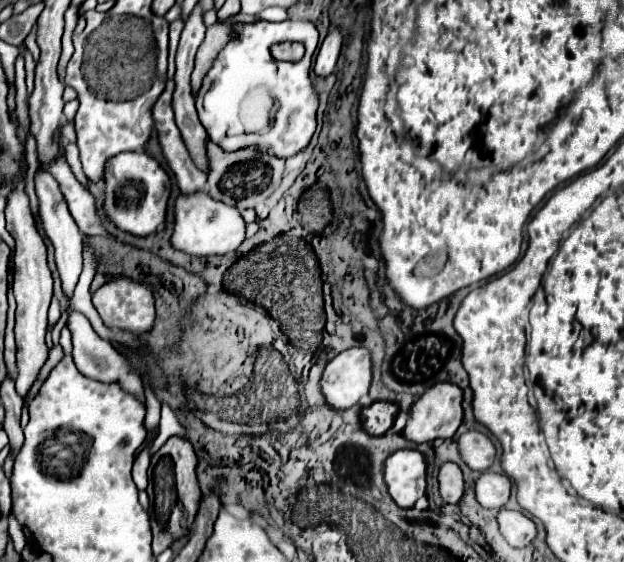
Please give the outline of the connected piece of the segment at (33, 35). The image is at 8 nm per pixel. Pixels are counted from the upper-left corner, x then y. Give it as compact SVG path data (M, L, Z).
M35 23L35 27L31 29L31 33L27 35L25 45L31 49L31 53L33 53L35 61L39 61L39 57L41 57L41 49L39 49L39 45L37 45L37 23Z

